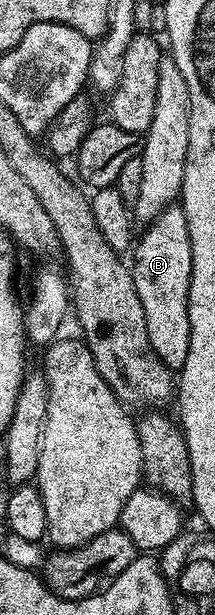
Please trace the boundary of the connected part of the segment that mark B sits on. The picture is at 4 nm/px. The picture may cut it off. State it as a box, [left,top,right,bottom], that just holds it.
[132,206,192,370]

